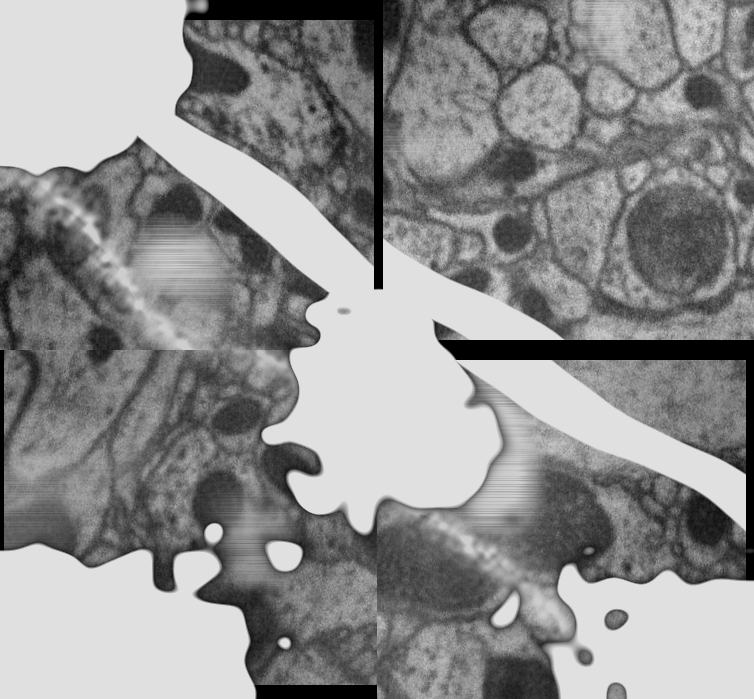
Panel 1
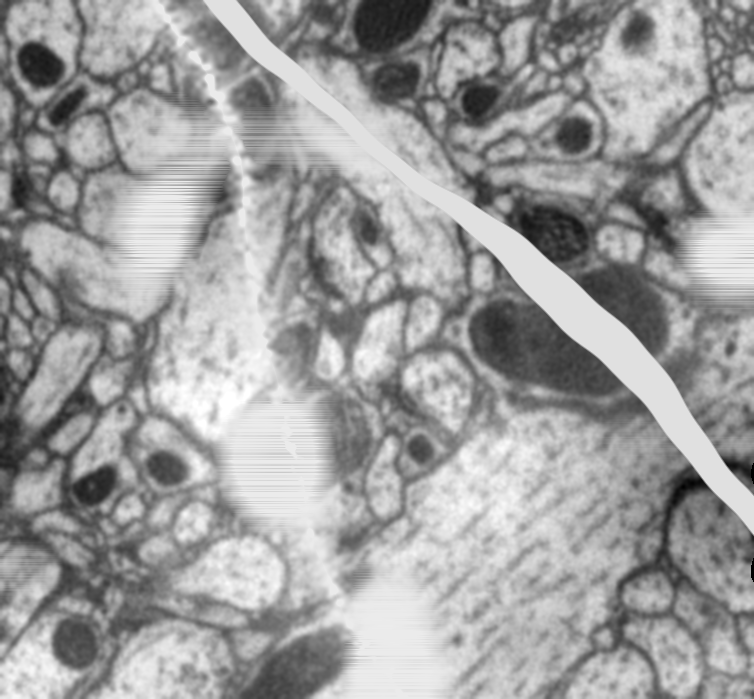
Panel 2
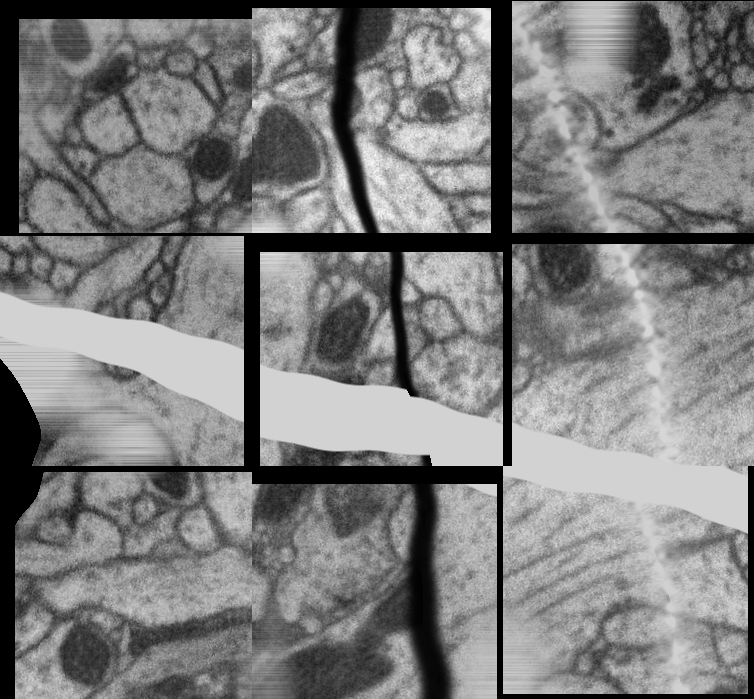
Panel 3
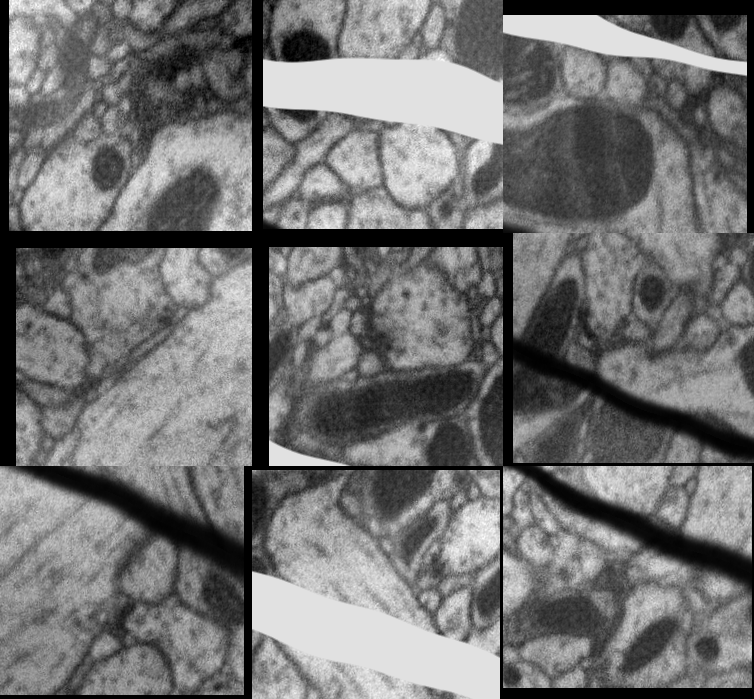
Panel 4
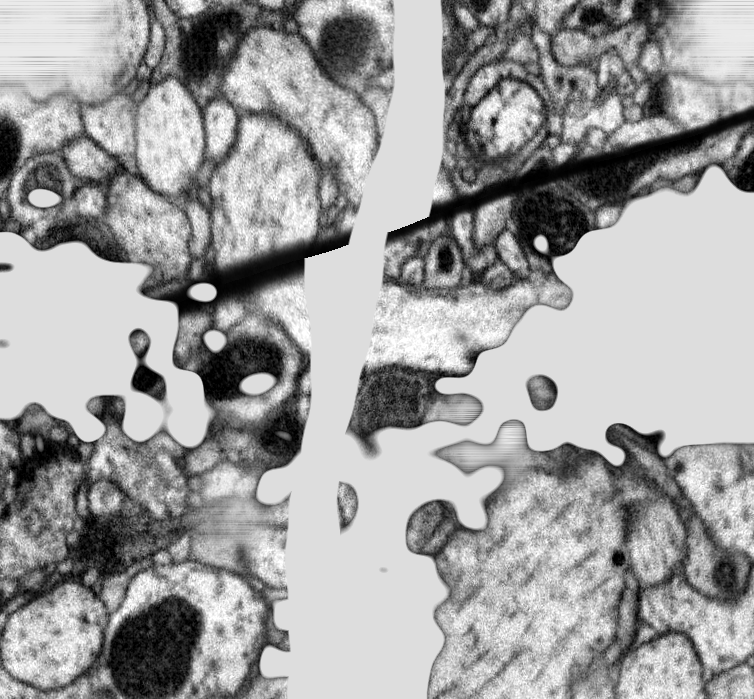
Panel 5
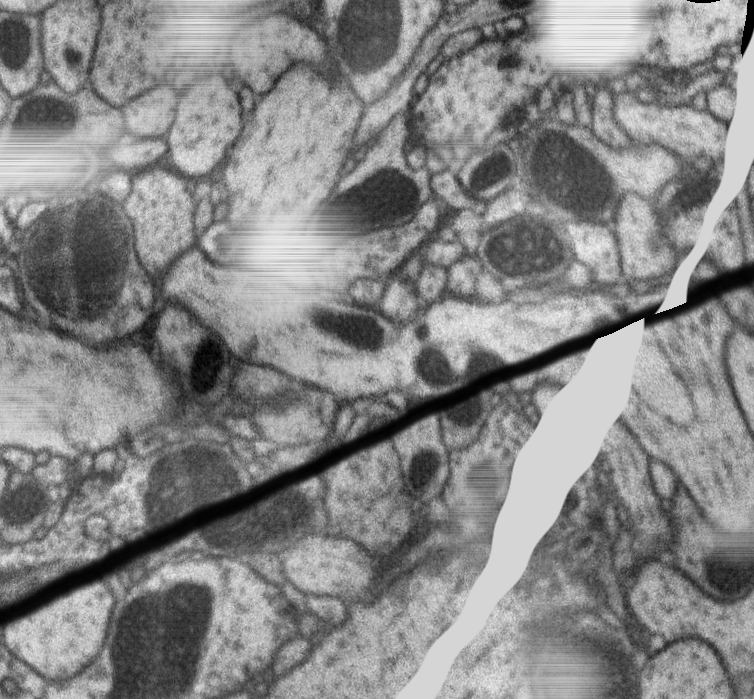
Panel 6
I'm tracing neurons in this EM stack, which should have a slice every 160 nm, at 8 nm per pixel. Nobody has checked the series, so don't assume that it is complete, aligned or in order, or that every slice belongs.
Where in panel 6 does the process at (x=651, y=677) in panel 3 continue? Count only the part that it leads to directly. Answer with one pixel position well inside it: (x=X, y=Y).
(x=668, y=603)

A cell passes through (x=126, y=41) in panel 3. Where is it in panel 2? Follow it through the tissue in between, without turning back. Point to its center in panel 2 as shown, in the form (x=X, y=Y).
(x=83, y=95)

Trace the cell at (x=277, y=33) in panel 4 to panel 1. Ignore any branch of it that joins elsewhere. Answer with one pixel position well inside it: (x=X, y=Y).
(x=698, y=14)

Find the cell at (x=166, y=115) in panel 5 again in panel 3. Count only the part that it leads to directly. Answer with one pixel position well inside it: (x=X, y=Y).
(x=172, y=110)

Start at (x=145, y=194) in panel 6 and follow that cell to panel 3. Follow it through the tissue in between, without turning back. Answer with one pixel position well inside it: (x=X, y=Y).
(x=145, y=190)

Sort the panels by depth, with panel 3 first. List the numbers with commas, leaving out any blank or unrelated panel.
3, 2, 4, 5, 6, 1

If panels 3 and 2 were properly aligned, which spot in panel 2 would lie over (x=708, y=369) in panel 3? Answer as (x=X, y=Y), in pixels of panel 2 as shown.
(x=709, y=383)

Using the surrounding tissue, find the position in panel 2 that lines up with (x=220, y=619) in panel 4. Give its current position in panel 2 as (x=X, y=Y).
(x=713, y=623)

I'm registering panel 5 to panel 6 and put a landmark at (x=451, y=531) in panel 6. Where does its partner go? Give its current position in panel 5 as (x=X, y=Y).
(x=492, y=544)

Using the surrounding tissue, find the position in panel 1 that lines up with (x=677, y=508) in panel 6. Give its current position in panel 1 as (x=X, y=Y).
(x=84, y=502)

